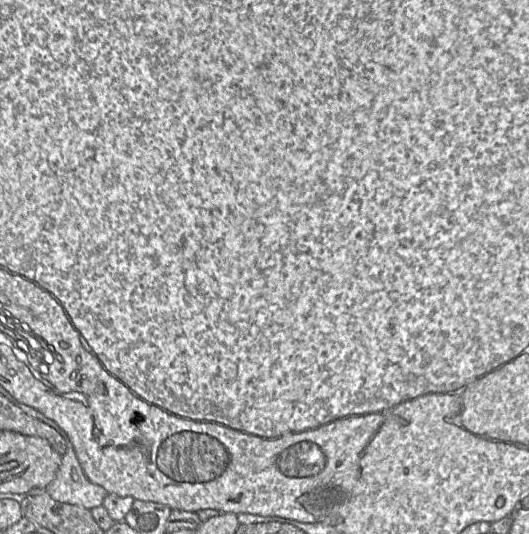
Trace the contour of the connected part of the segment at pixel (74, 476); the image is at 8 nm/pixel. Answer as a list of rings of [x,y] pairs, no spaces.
[[[44,415],[41,420],[57,428],[66,438],[66,453],[62,456],[61,465],[54,480],[45,491],[58,502],[77,505],[89,510],[102,506],[108,492],[85,476],[68,435]]]

